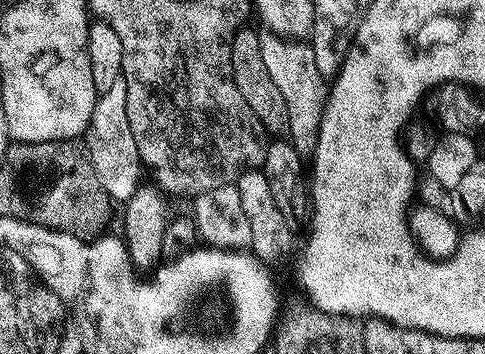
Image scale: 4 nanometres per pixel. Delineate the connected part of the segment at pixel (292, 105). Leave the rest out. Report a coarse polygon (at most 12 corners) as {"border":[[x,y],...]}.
{"border":[[265,26],[263,63],[283,93],[287,139],[312,157],[327,99],[313,45]]}

